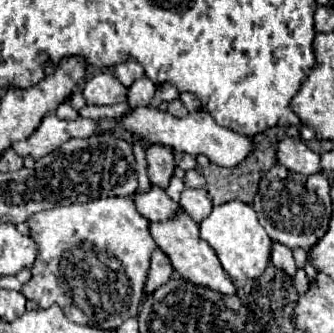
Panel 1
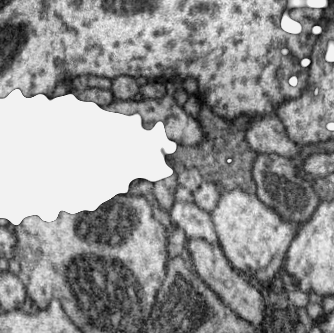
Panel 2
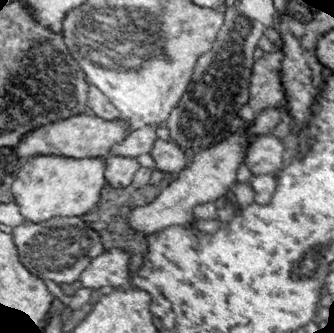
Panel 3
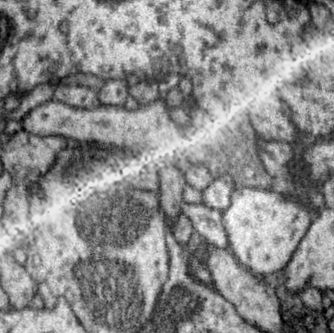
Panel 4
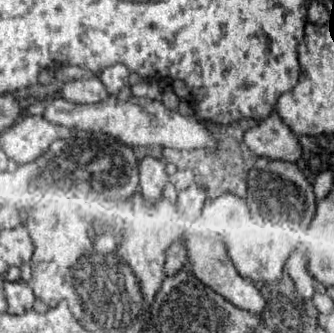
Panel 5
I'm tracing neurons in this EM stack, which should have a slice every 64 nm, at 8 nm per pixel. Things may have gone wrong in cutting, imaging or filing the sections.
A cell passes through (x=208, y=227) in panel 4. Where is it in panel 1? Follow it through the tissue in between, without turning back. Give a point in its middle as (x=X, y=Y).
(x=156, y=206)

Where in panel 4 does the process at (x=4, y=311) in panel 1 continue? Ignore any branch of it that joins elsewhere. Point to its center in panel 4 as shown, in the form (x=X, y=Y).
(x=20, y=287)

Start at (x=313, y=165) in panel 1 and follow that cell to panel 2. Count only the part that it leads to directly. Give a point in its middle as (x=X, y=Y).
(x=265, y=135)

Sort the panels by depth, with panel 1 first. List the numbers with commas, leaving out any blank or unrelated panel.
1, 3, 5, 2, 4

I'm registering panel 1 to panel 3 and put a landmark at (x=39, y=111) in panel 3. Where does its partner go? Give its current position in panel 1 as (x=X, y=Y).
(x=205, y=303)

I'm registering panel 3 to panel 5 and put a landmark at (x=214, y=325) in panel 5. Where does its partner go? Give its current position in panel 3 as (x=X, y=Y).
(x=23, y=97)

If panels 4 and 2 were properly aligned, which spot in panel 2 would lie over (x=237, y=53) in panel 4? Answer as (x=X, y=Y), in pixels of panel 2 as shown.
(x=249, y=48)

